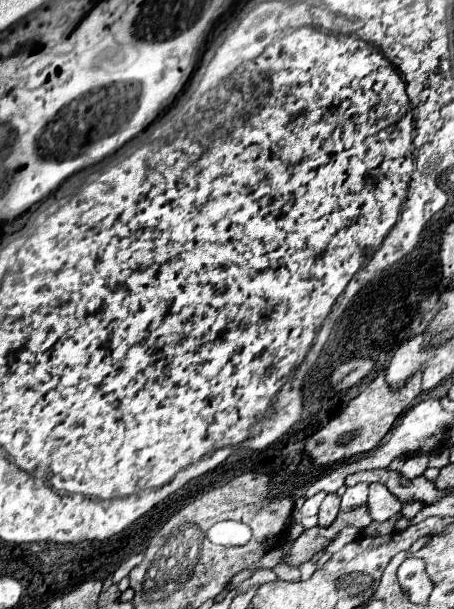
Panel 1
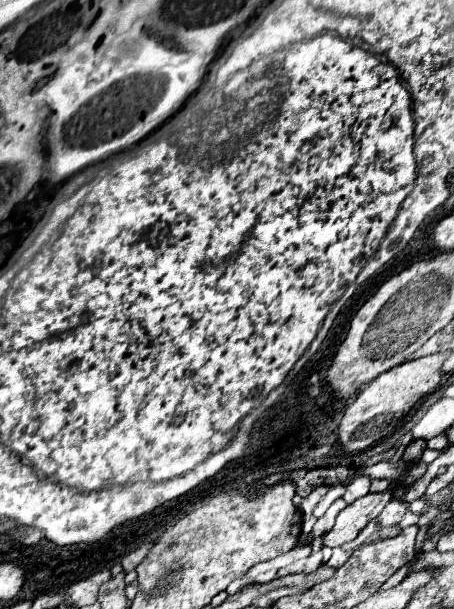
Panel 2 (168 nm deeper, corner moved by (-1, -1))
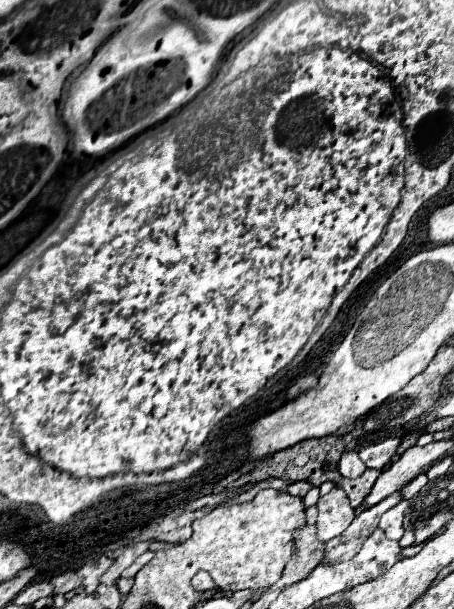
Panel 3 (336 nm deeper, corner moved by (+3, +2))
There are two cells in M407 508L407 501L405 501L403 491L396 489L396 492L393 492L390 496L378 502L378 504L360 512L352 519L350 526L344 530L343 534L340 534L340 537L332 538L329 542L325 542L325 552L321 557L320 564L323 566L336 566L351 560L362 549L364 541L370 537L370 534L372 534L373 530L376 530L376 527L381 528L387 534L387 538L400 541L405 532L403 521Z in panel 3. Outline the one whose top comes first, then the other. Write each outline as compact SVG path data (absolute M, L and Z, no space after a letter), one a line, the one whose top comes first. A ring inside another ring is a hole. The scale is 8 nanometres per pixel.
M396 489L396 492L393 492L378 504L356 515L350 526L344 530L343 534L340 534L340 537L325 542L325 552L321 557L320 564L323 566L336 566L354 558L355 554L362 549L364 541L378 527L382 514L402 501L405 501L403 491Z
M402 501L382 514L378 527L387 534L387 538L400 541L403 537L405 532L403 521L407 508L407 501Z

